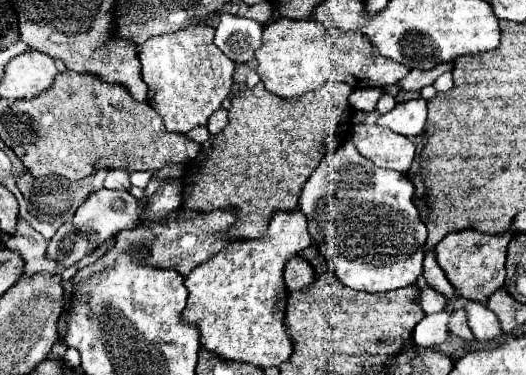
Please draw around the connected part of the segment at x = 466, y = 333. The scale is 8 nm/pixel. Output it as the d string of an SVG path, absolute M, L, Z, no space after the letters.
M459 308L459 310L455 310L455 312L451 314L449 330L451 330L451 334L455 334L457 338L461 338L461 340L465 340L465 342L473 342L473 340L475 340L475 338L473 338L473 332L471 332L469 326L467 326L467 312L465 312L465 308Z

